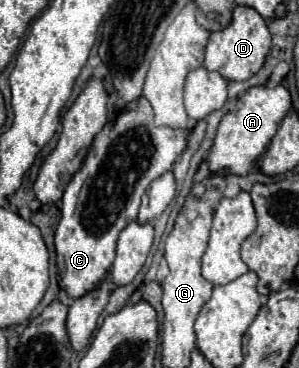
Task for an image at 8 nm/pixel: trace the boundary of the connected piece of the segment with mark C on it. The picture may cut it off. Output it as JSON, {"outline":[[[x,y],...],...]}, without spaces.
{"outline":[[[143,97],[131,103],[127,111],[119,113],[115,121],[97,135],[83,167],[75,173],[63,193],[61,221],[55,231],[57,267],[71,299],[81,299],[99,287],[109,269],[117,287],[129,285],[143,269],[153,245],[153,227],[151,223],[139,225],[135,217],[147,185],[171,171],[177,157],[183,153],[187,145],[183,135],[185,131],[181,129],[157,127],[153,123],[151,105]]]}

